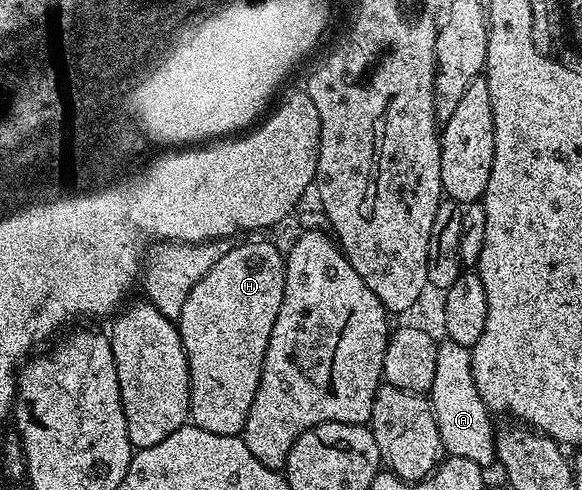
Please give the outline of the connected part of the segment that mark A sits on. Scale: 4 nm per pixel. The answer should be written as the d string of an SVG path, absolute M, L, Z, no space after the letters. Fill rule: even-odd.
M445 338L443 342L436 349L436 372L430 392L441 445L448 455L466 457L485 469L491 468L491 463L493 465L497 462L493 435L494 419L491 419L493 416L490 409L478 393L478 385L474 385L472 352L469 348L455 343L453 339Z

